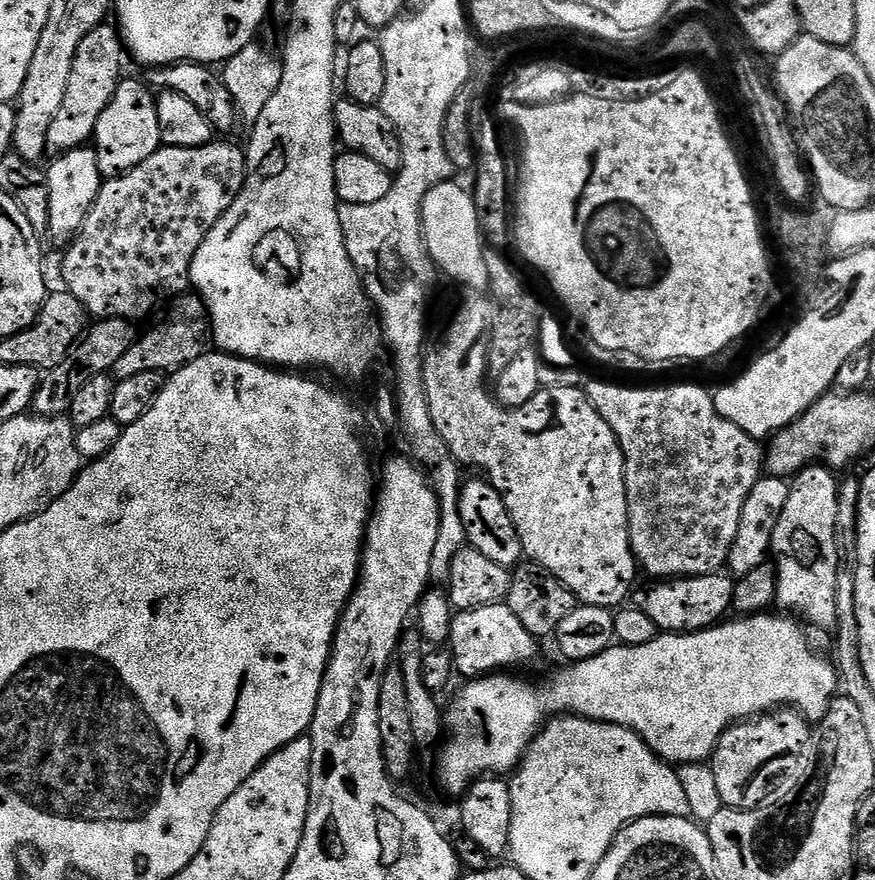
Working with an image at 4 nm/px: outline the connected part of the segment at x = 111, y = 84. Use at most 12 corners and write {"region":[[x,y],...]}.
{"region":[[115,27],[74,54],[48,152],[87,145],[114,98],[126,49]]}

